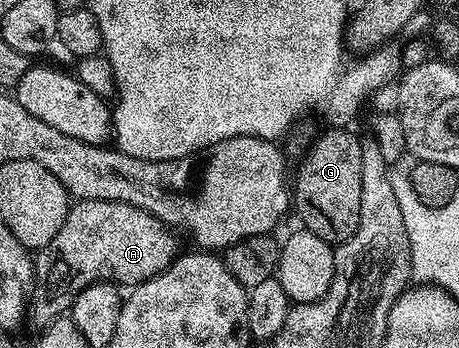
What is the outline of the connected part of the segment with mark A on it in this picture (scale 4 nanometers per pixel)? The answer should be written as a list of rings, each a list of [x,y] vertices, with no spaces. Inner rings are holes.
[[[78,199],[70,206],[63,226],[46,247],[35,255],[35,278],[28,314],[44,329],[55,319],[62,318],[72,308],[75,297],[87,285],[112,281],[118,285],[136,285],[167,270],[179,254],[177,239],[172,230],[160,223],[151,213],[135,205],[102,199]]]

